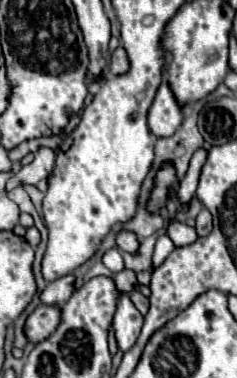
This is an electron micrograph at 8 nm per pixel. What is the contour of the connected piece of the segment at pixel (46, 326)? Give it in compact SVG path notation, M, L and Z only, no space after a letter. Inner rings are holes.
M38 306L26 320L26 336L30 338L30 342L38 344L42 340L46 340L56 328L58 322L62 320L62 310L60 306Z

